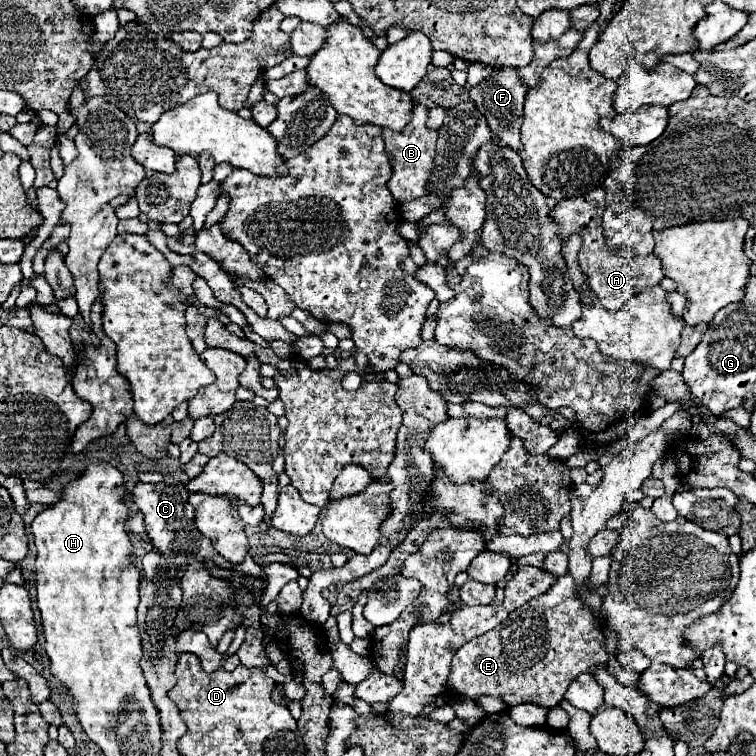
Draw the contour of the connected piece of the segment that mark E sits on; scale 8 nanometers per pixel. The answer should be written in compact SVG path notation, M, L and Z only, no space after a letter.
M567 574L563 578L557 578L555 584L543 596L537 596L529 600L527 604L523 604L521 608L517 608L515 612L511 612L491 632L461 646L453 656L451 676L447 686L455 690L457 694L471 700L479 696L495 696L505 700L509 706L531 702L531 704L543 704L553 708L563 700L569 684L579 674L591 672L595 664L607 664L607 662L609 662L609 656L607 656L607 650L603 648L603 632L599 630L589 610L583 608L581 600L577 600L575 582Z

